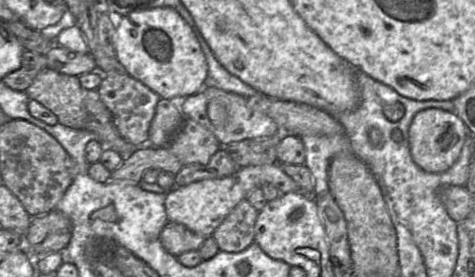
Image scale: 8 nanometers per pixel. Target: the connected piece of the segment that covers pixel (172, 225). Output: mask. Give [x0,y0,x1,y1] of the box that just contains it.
[160,221,206,257]

